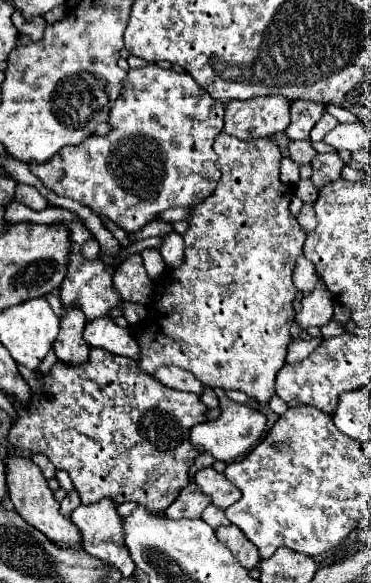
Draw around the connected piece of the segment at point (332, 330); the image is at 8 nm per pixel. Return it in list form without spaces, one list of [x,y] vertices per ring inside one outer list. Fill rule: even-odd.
[[[335,320],[327,322],[325,326],[321,326],[321,334],[323,334],[323,338],[339,336],[339,334],[343,334],[343,332],[345,332],[345,326],[343,326],[343,324],[339,324],[339,322],[335,322]]]

